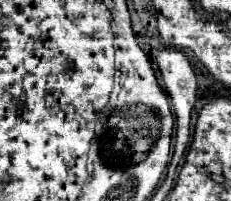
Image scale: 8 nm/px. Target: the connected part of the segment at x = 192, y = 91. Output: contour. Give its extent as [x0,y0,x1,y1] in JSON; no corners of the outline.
[156,49,196,169]

